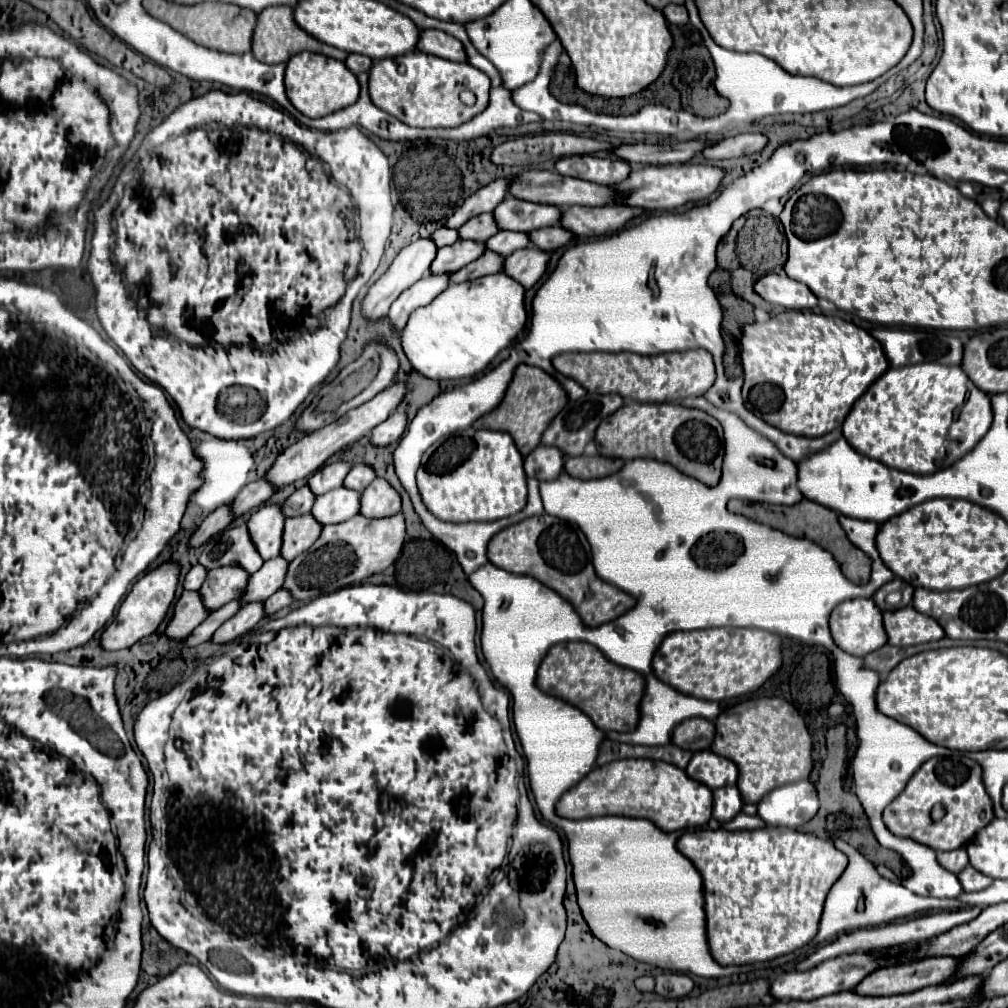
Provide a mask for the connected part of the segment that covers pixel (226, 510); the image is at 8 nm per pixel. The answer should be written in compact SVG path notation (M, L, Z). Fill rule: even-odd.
M224 505L224 507L218 507L214 513L210 513L202 525L192 533L190 537L190 547L200 547L204 545L212 535L224 531L226 527L230 527L232 523L232 511L230 511L230 505Z

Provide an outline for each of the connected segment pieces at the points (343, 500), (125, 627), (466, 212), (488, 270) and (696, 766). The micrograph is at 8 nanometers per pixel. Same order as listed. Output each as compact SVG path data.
M338 487L320 495L314 501L310 513L314 515L314 519L318 519L318 523L326 527L330 523L342 523L358 515L358 511L360 511L360 493L346 487Z
M164 563L158 569L150 571L144 575L128 593L124 603L118 609L118 615L110 623L110 627L104 629L100 635L100 645L106 651L118 651L118 649L128 649L142 637L148 637L156 631L156 627L162 623L162 619L168 613L170 603L174 601L176 595L176 585L178 585L178 565L176 563Z
M512 177L506 179L496 179L490 185L478 189L474 195L470 195L458 209L456 213L446 221L446 227L454 227L460 229L468 219L482 215L482 213L492 213L494 207L498 203L502 203L502 199L508 193L508 185L510 185Z
M486 251L482 257L478 257L474 263L468 263L466 267L462 267L462 271L456 271L450 275L450 283L464 283L470 279L478 279L482 275L492 275L502 271L502 261L504 257Z
M708 749L694 753L694 757L686 767L686 773L696 781L706 783L706 787L710 789L736 785L736 779L738 779L736 765L730 759L720 757Z

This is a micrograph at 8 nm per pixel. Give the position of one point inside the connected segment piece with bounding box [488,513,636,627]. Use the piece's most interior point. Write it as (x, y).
(555, 552)

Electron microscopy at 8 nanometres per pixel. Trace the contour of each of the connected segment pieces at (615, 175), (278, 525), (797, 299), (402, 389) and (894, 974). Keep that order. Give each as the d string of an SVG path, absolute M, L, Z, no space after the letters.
M572 155L566 159L556 161L556 171L568 177L586 179L590 183L602 183L602 185L614 185L628 177L630 165L622 159L600 159L592 155Z
M280 505L260 507L258 511L254 511L250 515L246 525L248 525L250 537L254 539L254 545L258 547L258 553L262 555L264 561L280 555L284 521L286 521L286 517L282 515Z
M784 273L764 275L754 283L754 291L768 303L778 303L786 309L814 309L818 305L816 295L806 285Z
M394 383L394 385L386 387L382 393L378 393L374 399L370 399L368 403L348 411L342 419L326 425L324 429L318 429L318 431L302 437L300 441L296 441L294 445L290 445L288 449L284 449L278 455L278 459L274 461L270 471L264 475L264 479L274 487L274 491L280 491L280 489L284 489L288 485L294 485L300 479L306 479L308 475L318 471L342 447L356 443L360 437L366 437L378 423L382 423L400 405L404 393L406 393L406 383Z
M938 957L938 959L920 959L918 963L908 963L908 965L904 963L878 969L866 975L866 979L862 979L862 983L858 983L858 987L852 991L866 997L912 993L922 987L948 981L954 975L958 963L960 963L958 957Z

